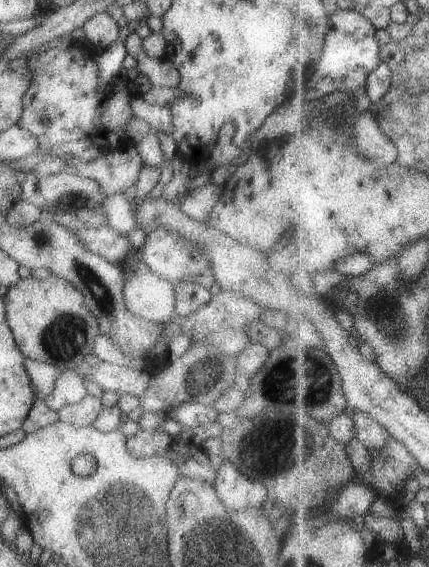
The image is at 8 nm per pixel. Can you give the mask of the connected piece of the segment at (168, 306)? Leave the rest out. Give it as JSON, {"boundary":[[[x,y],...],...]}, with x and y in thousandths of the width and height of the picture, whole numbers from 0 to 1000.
{"boundary":[[[312,480],[287,489],[287,534],[294,547],[352,570],[387,570],[408,556],[403,503],[357,480]]]}

